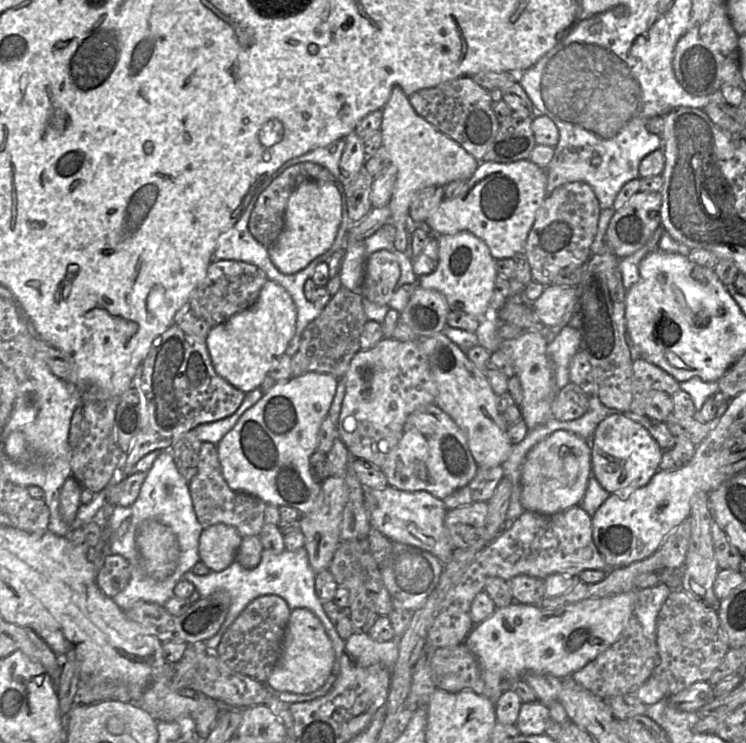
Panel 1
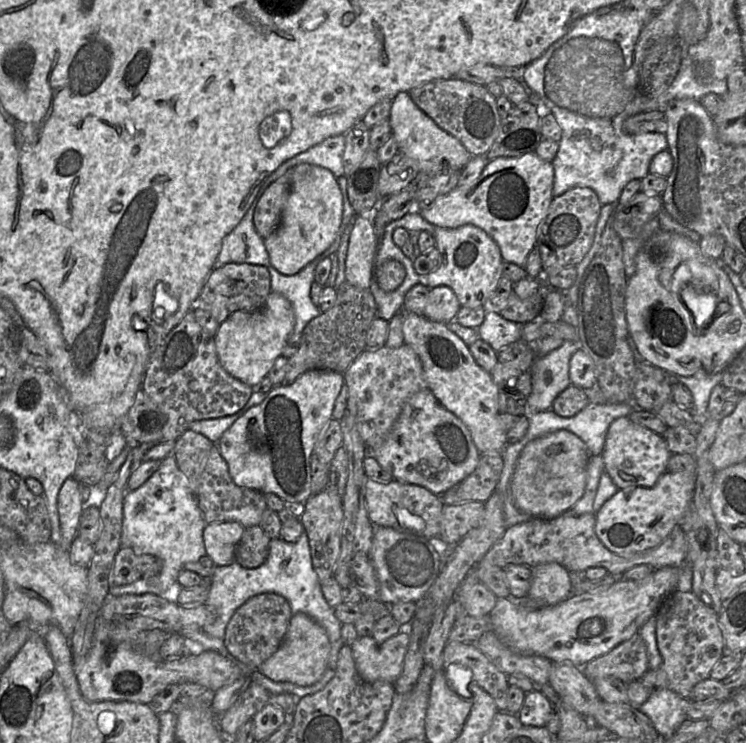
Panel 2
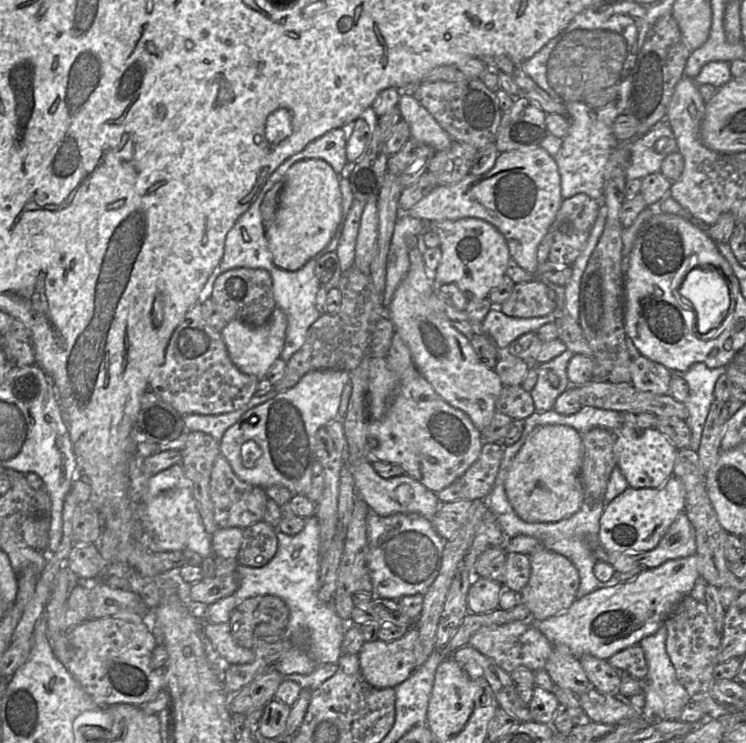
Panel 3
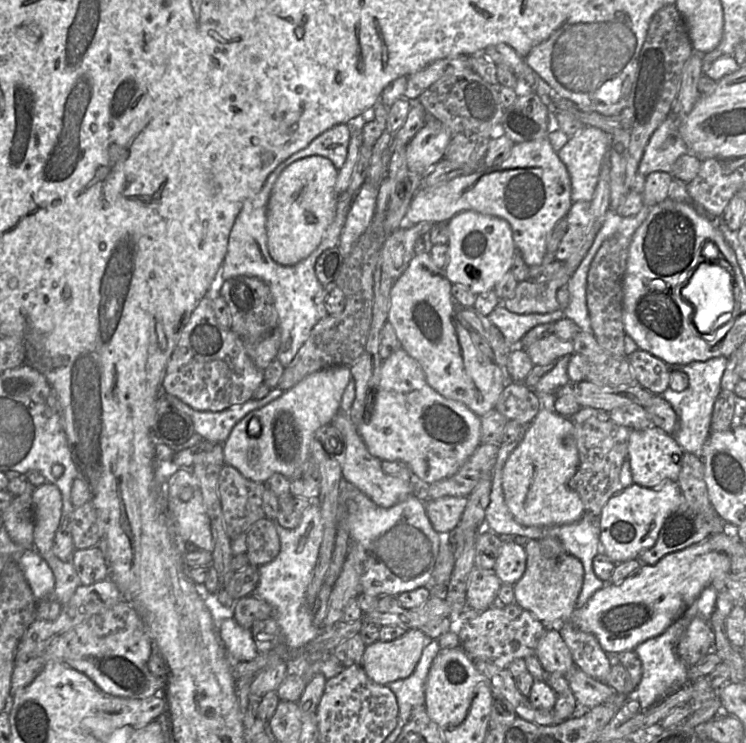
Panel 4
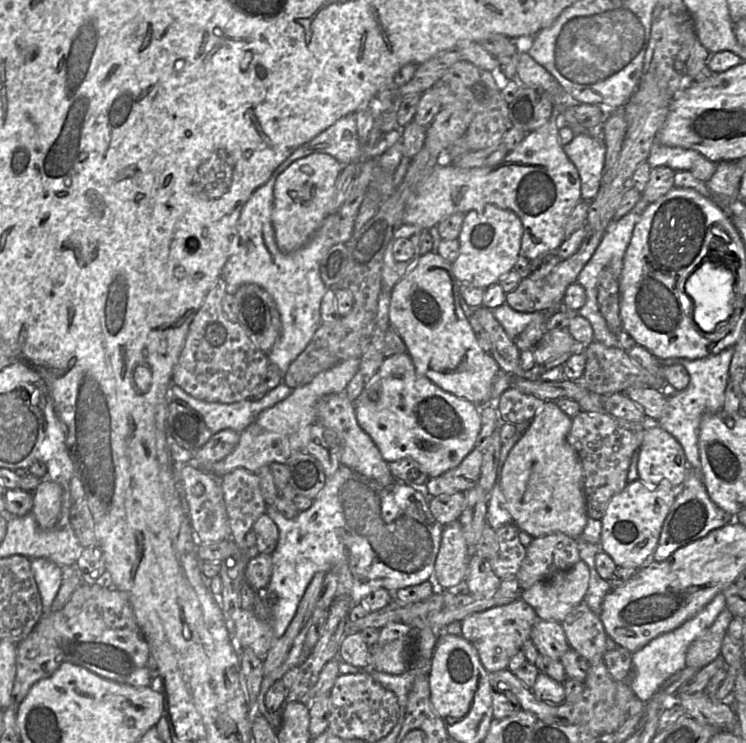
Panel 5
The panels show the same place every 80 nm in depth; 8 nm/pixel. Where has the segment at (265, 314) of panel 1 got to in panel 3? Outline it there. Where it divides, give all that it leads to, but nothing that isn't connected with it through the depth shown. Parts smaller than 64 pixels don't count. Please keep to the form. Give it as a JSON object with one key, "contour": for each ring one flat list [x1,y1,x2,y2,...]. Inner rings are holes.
{"contour":[[276,306,269,320,260,327,249,326,241,320,234,319,229,321,220,333,233,364,241,372,263,379,271,365,281,355,287,326,286,314]]}

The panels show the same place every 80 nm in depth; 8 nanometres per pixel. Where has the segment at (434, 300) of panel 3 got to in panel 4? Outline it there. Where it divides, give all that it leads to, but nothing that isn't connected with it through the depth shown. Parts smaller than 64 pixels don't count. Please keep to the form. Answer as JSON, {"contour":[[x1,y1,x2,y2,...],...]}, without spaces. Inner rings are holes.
{"contour":[[429,253,415,254,406,271,391,288,388,321,394,327,402,348,421,367,429,385,445,398,465,404,477,416,482,417,496,407,505,387,505,370,495,362,482,362,469,331,458,319,454,307,457,300,451,293,452,285,445,268,437,267]]}

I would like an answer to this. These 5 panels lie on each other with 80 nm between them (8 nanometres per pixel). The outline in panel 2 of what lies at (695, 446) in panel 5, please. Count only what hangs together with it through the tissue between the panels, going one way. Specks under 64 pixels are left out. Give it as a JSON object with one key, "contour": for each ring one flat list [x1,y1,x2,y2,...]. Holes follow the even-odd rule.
{"contour":[[699,370,688,377,673,375,675,381,681,382,690,390,693,397,691,413,701,424,707,416,711,392,716,385,721,383,722,377,723,372,708,374,704,370]]}

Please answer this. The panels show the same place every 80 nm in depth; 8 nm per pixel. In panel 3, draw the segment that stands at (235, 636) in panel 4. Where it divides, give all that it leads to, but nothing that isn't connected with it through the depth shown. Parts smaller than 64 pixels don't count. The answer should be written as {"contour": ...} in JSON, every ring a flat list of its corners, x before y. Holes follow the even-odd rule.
{"contour":[[229,622,204,624,203,632,214,652,225,664,245,664,253,661,254,651,238,645,233,639]]}

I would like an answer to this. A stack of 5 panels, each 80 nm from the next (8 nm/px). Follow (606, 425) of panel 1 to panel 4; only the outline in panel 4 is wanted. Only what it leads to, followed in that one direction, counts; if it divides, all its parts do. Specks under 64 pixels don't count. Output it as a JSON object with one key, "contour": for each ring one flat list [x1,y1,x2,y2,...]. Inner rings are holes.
{"contour":[[649,426,632,430,629,437,627,458,630,462,633,483,653,488,661,486,665,480,678,481,683,453,684,451,674,436,665,433,658,427]]}

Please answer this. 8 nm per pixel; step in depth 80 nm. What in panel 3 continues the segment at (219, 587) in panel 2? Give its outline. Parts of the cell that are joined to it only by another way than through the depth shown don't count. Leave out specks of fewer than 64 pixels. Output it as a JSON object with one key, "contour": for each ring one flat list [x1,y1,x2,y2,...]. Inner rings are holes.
{"contour":[[316,515,305,519,304,528,296,535,276,530,278,548,273,558,262,567,238,564,235,572,240,577,238,589,230,596,221,598,204,609,193,605,194,614,202,617,203,624,220,624,230,620,232,611,245,599,258,595,274,595,287,604,289,620,284,633,291,639,292,632,307,630,311,637,311,657,317,664,337,663,346,623,336,612,332,603,323,603,318,597,320,532]]}

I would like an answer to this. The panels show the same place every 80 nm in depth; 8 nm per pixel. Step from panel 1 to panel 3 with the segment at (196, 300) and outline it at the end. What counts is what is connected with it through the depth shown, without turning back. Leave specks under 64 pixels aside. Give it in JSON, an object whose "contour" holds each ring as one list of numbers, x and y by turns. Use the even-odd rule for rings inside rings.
{"contour":[[234,268,221,273,213,284,210,299,217,305,227,323,238,319,253,327,264,325,277,306,272,278,265,269]]}

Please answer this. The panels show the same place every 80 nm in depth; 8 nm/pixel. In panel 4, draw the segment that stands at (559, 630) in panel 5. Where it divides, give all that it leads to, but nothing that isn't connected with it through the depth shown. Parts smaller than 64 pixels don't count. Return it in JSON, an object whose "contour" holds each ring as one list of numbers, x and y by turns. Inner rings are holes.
{"contour":[[546,627,538,641,536,656,547,673,557,672,568,676,576,668,572,655,560,632]]}

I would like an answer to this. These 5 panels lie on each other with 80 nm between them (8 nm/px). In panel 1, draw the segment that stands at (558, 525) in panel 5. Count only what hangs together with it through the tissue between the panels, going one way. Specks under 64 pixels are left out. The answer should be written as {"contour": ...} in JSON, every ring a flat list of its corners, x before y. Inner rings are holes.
{"contour":[[556,430,527,454,521,473,522,507,531,512,551,515,580,505,591,475,591,448,580,436]]}

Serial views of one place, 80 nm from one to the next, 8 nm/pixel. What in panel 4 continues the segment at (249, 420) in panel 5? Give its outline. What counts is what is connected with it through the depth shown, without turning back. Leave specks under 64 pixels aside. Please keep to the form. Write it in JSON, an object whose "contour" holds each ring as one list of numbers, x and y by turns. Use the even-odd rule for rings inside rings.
{"contour":[[275,387,262,399,250,399,242,404,233,405,225,410,215,412,193,409,177,397,167,393,165,393,165,397,169,404,191,418,196,433,204,440,223,444,233,427,249,412,264,407,283,393,283,390]]}

